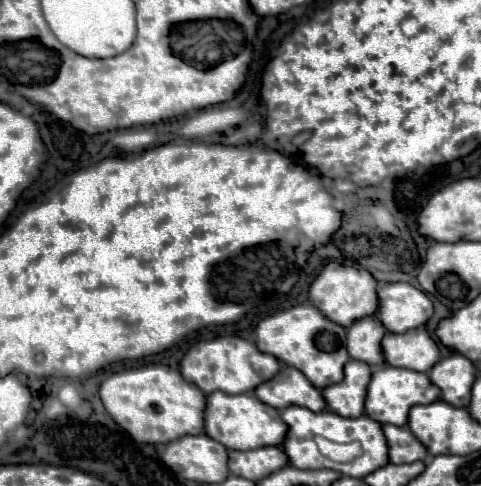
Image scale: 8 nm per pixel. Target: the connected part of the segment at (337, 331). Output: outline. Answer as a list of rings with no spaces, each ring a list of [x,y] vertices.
[[[301,304],[291,310],[275,312],[257,324],[257,346],[261,352],[301,370],[315,388],[327,388],[343,380],[343,366],[349,360],[345,352],[345,328],[325,318],[315,306]]]

